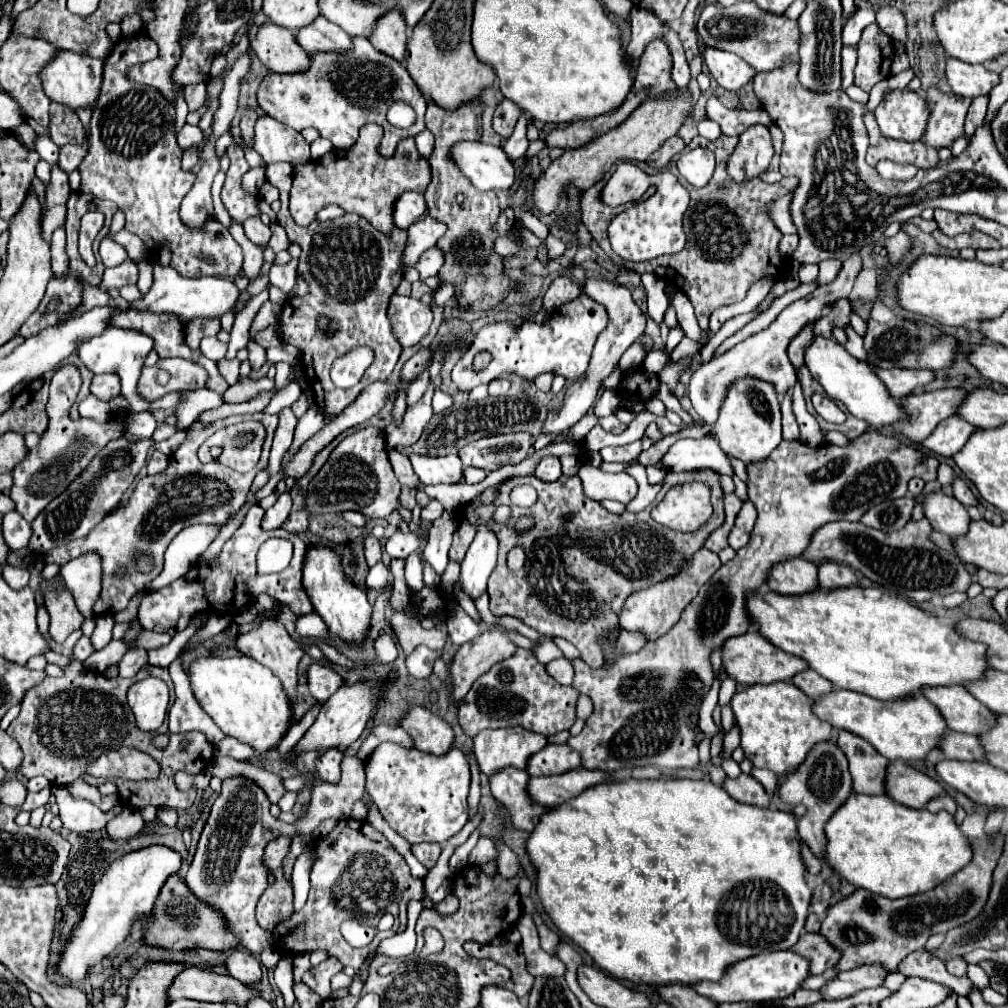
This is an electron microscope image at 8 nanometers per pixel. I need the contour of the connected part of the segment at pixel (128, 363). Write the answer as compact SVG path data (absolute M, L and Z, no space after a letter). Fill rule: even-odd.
M112 327L112 329L104 331L104 335L96 335L96 339L88 339L88 343L80 343L80 347L76 347L76 355L80 357L82 365L86 369L90 369L92 373L116 373L122 383L122 397L130 403L130 411L142 413L142 411L150 411L150 401L146 401L136 391L136 383L138 383L140 371L144 367L144 359L148 355L148 351L152 349L152 345L154 343L148 335Z

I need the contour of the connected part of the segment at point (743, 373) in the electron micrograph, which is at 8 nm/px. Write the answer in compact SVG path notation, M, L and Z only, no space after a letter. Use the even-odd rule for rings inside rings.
M854 253L850 259L846 259L842 263L842 269L840 273L836 275L836 279L832 283L821 285L817 287L814 292L808 296L795 301L792 305L788 305L778 317L774 323L770 323L770 327L766 327L764 331L748 337L746 341L738 343L736 347L732 347L730 351L714 357L710 363L706 365L700 365L692 377L690 377L690 385L686 389L686 395L688 399L692 401L692 407L696 409L696 413L708 423L708 425L714 425L716 419L718 419L718 411L722 407L722 399L724 395L728 393L728 387L732 383L736 383L736 379L744 379L744 377L756 377L760 381L766 381L766 383L772 383L774 385L774 391L778 391L778 397L782 399L784 395L790 393L790 389L794 387L796 383L796 369L792 367L790 359L788 359L788 345L790 341L810 323L818 321L822 317L822 311L826 307L830 307L832 303L836 303L838 299L848 298L850 291L852 291L852 285L858 277L858 273L862 271L862 257L860 253Z

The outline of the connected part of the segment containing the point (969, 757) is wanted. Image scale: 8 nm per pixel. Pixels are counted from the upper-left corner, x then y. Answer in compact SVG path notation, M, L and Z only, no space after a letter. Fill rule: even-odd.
M948 731L940 745L946 759L958 761L980 761L986 763L986 751L976 735L964 735L956 731Z

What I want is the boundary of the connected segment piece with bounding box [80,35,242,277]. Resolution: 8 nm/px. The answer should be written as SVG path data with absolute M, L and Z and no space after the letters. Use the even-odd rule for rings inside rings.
M136 35L128 39L120 39L110 57L106 59L104 67L104 87L102 95L98 99L96 109L92 111L92 121L90 121L90 149L88 155L80 167L82 175L82 185L80 191L88 193L96 199L110 199L114 201L124 213L126 213L126 229L142 239L146 245L146 251L150 255L158 255L164 245L170 247L172 261L170 267L176 269L184 277L200 277L200 275L220 275L220 277L236 277L242 271L242 249L240 245L232 239L228 229L220 221L208 221L202 231L192 231L190 227L184 227L180 221L178 209L180 203L186 195L186 191L194 183L194 175L188 175L180 167L182 159L182 149L176 143L176 133L174 133L174 107L160 95L160 91L146 87L146 85L136 85L128 83L122 79L126 75L126 67L142 61L156 59L158 47L156 43L146 37L146 35ZM196 253L206 253L216 259L214 265L206 265L204 261L198 259Z

